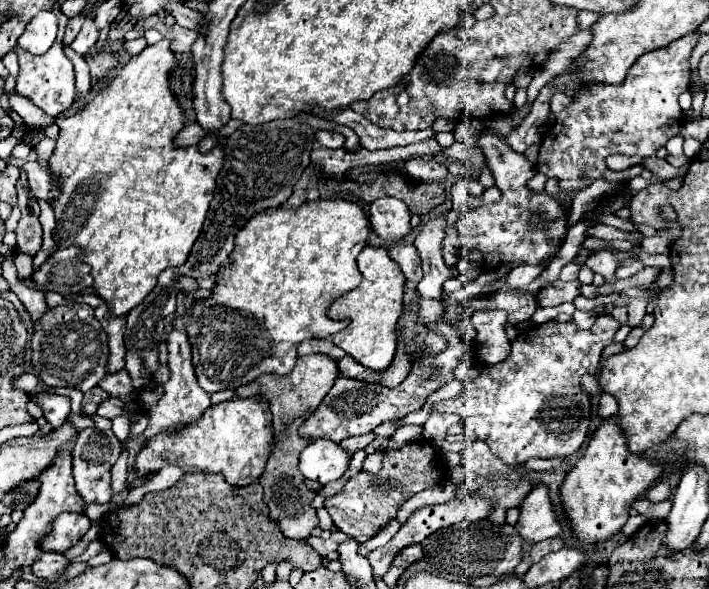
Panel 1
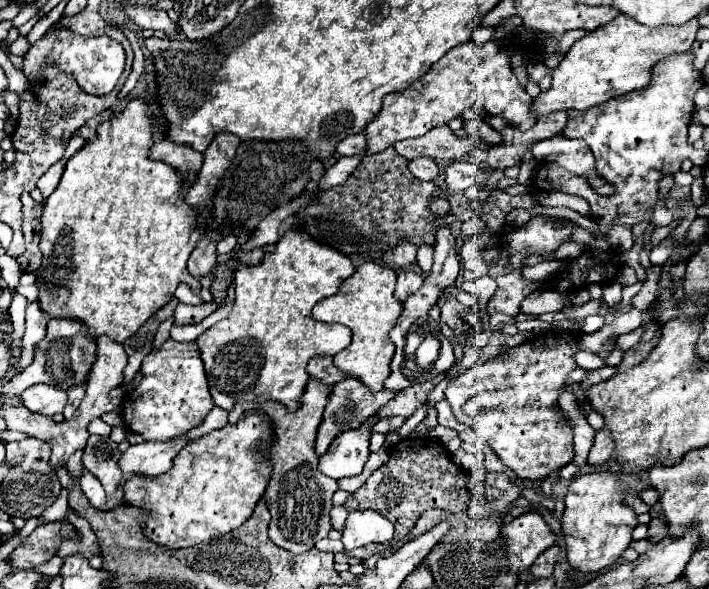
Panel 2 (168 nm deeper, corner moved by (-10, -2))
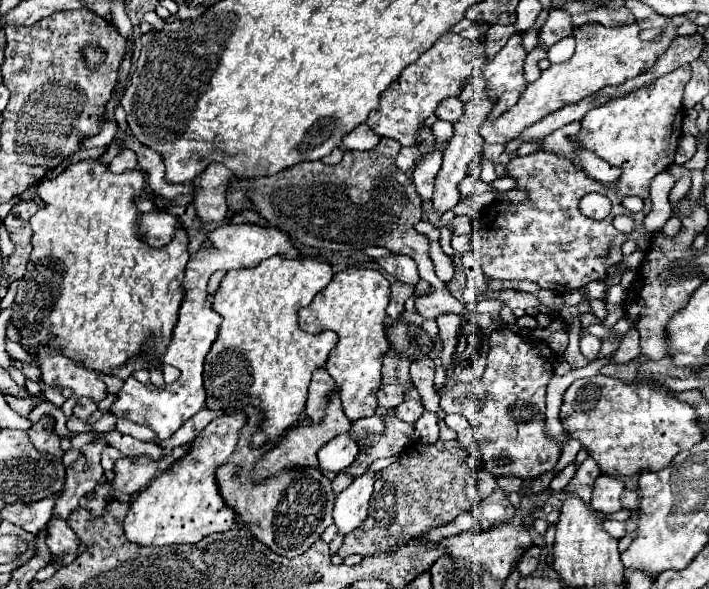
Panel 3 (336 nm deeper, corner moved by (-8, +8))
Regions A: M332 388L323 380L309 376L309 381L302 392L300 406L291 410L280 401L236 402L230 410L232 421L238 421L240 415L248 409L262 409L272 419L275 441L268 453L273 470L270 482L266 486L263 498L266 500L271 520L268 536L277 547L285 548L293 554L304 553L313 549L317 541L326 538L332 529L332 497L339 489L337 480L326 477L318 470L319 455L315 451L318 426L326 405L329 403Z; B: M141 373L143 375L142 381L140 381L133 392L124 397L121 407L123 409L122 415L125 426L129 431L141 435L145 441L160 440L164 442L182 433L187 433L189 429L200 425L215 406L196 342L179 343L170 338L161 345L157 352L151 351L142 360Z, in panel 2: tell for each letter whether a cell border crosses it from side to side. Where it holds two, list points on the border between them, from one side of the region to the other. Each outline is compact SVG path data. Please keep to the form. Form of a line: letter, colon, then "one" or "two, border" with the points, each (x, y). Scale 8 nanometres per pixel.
A: one
B: one

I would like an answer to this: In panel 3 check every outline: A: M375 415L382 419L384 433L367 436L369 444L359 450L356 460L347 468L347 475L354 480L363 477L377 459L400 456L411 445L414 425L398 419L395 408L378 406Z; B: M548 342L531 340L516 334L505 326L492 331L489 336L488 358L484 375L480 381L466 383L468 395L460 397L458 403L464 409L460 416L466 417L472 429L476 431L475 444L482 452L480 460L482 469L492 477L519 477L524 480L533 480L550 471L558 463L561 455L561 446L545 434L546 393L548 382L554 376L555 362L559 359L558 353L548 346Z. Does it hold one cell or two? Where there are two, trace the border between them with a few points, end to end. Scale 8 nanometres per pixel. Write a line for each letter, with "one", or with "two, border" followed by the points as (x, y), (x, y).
A: one
B: one

